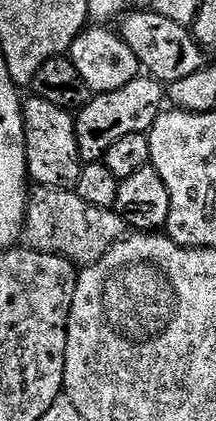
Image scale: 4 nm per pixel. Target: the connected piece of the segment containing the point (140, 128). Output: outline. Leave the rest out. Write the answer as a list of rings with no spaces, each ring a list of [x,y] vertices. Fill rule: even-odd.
[[[140,75],[128,87],[120,87],[120,91],[100,93],[89,98],[90,102],[76,113],[74,122],[74,143],[77,155],[83,162],[97,162],[119,139],[133,133],[149,134],[154,121],[163,112],[164,85],[146,75]]]

